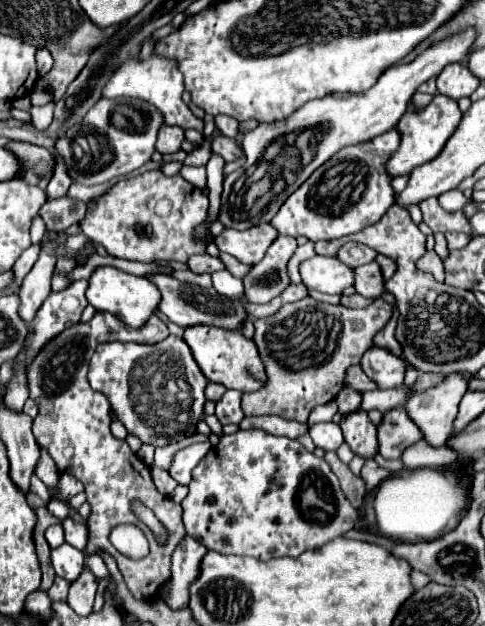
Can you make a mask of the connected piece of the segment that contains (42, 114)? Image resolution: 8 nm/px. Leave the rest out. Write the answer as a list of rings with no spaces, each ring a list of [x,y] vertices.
[[[47,104],[41,108],[35,108],[35,106],[31,108],[31,120],[37,130],[45,130],[51,124],[51,118],[53,118],[53,104]]]

